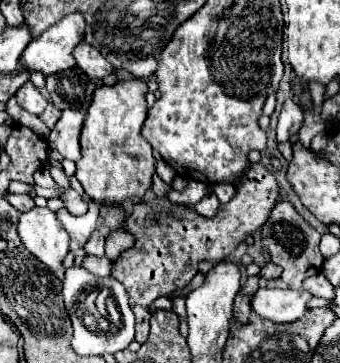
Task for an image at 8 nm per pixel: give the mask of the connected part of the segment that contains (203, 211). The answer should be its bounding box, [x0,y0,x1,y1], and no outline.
[195,194,219,218]

